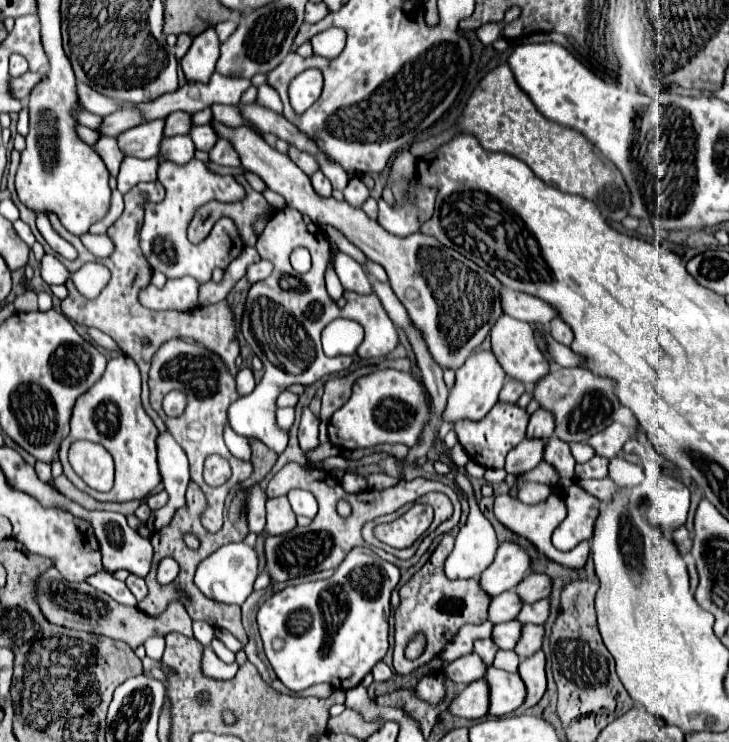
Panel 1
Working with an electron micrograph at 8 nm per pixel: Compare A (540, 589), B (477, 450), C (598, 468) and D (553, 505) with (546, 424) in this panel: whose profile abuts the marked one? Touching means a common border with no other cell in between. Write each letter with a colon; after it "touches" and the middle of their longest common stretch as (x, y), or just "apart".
A: apart
B: touches (526, 426)
C: apart
D: apart

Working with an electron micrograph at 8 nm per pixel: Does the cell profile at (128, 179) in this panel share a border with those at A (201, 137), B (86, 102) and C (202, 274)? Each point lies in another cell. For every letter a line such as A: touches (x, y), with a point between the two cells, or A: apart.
A: apart
B: apart
C: touches (157, 170)

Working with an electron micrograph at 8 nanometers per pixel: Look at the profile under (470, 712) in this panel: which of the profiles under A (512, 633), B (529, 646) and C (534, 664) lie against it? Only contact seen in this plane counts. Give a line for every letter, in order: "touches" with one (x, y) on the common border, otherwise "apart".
A: apart
B: apart
C: apart

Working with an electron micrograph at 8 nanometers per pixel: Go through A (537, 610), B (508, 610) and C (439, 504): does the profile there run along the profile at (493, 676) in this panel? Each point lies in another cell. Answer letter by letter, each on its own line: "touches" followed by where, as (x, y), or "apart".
A: apart
B: apart
C: apart

